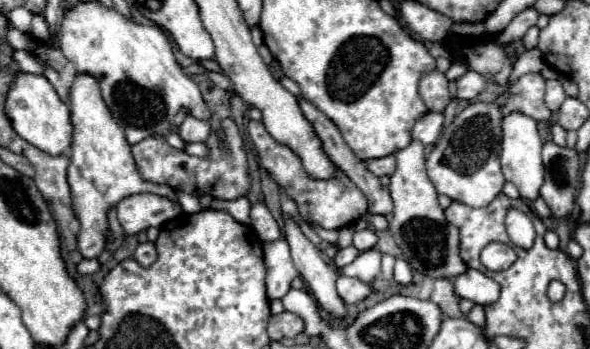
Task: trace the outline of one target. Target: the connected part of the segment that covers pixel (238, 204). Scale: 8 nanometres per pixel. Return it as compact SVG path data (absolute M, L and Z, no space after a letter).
M239 197L235 201L217 201L217 199L213 199L211 201L211 209L225 211L235 221L239 221L243 225L249 225L249 199L247 197Z

